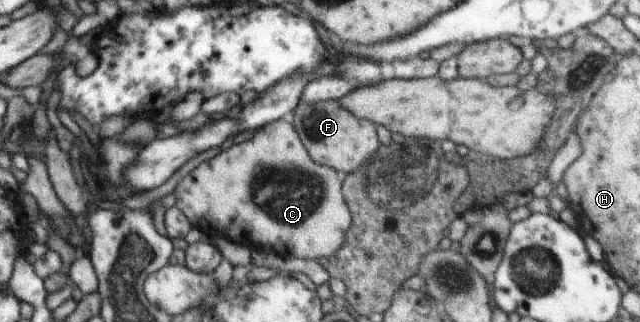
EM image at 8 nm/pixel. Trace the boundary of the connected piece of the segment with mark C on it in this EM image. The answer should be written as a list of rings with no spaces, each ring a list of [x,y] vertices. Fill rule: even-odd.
[[[282,118],[272,123],[266,124],[262,129],[259,129],[251,139],[237,143],[221,151],[219,155],[215,155],[213,159],[201,163],[199,167],[195,167],[183,180],[179,182],[174,190],[176,207],[179,209],[190,221],[193,228],[200,228],[209,236],[218,236],[222,239],[231,240],[233,243],[247,245],[250,249],[265,248],[269,251],[275,252],[277,255],[283,257],[291,257],[297,259],[305,259],[309,261],[317,261],[317,259],[333,256],[345,241],[345,235],[352,225],[352,217],[343,199],[342,195],[343,176],[335,169],[327,166],[321,166],[313,162],[309,156],[305,145],[301,142],[297,131],[293,128],[290,118]]]

